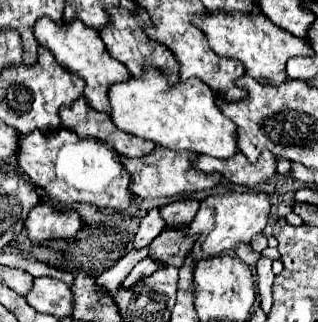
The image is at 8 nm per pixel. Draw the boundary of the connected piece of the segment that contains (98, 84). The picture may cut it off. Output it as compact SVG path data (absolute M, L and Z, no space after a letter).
M46 16L40 18L40 22L34 24L34 36L38 40L40 46L46 46L50 48L50 52L56 56L56 60L60 64L64 64L66 70L78 74L84 82L86 82L86 88L84 88L84 96L88 100L88 104L94 108L94 110L100 110L100 112L110 112L108 108L108 86L110 84L116 84L116 82L124 82L130 78L130 72L124 64L120 64L118 60L114 60L102 38L100 38L100 32L94 30L94 28L88 28L84 26L80 20L70 20L68 24L62 22L62 24L56 24L54 20L48 20Z

